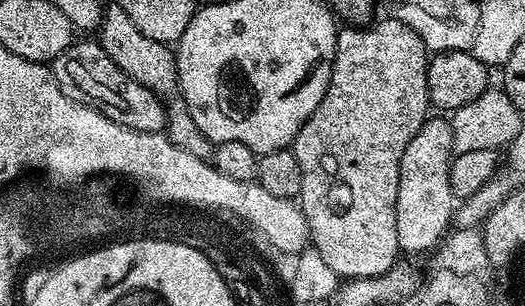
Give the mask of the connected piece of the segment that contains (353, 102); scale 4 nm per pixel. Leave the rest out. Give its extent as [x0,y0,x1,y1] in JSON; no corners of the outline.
[291,16,431,279]

